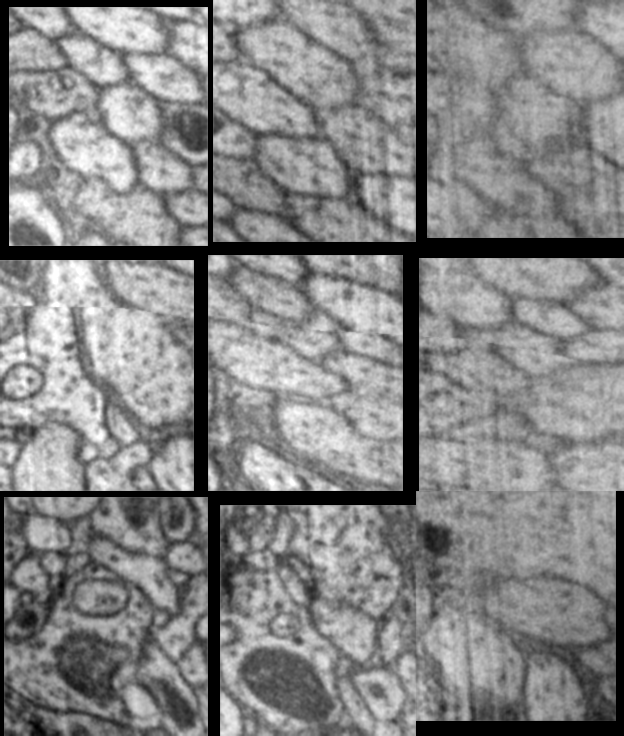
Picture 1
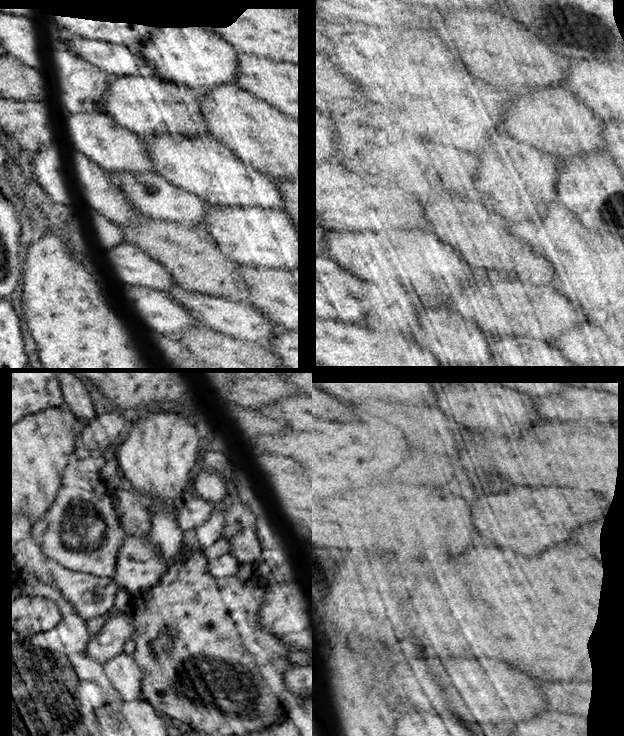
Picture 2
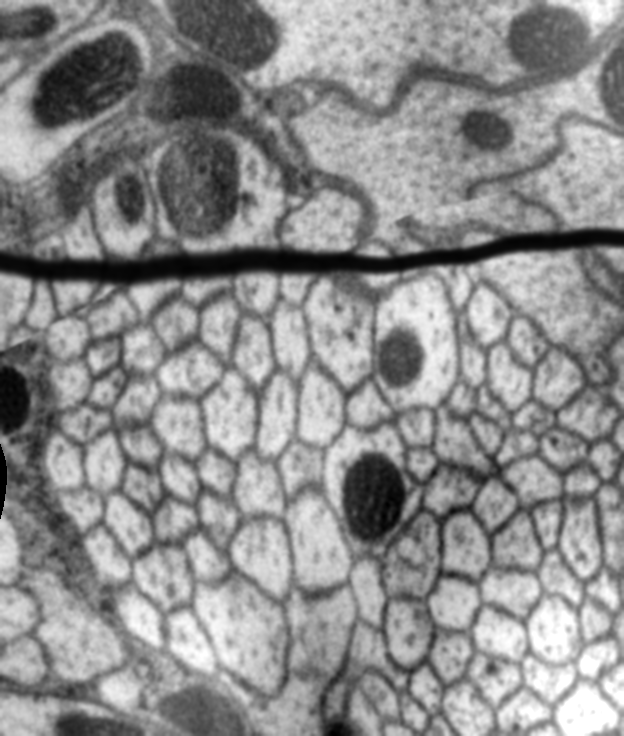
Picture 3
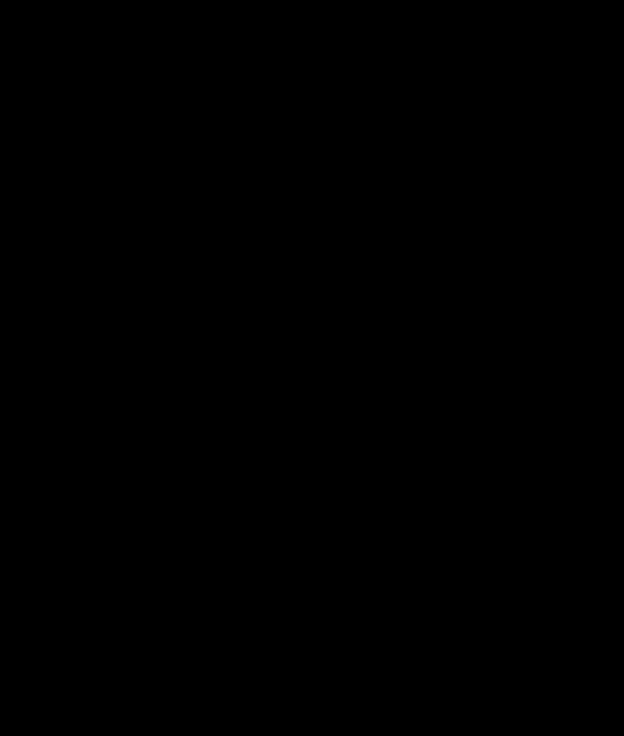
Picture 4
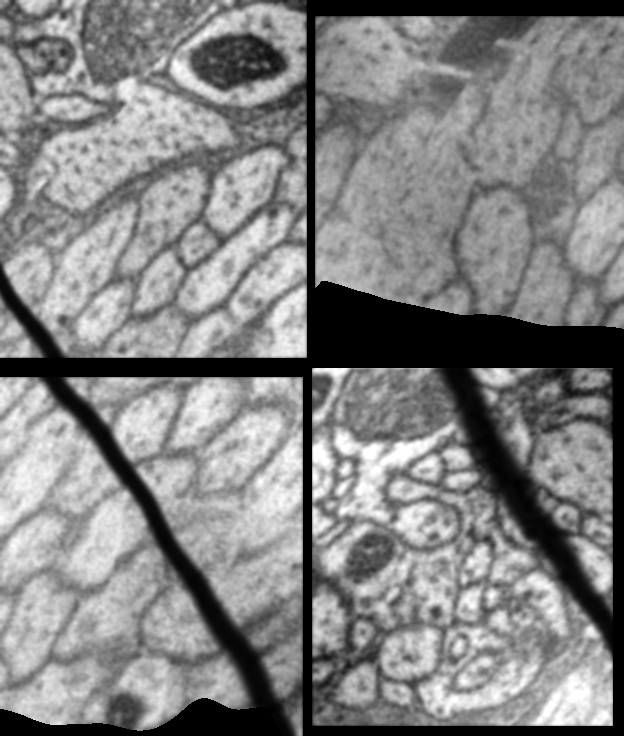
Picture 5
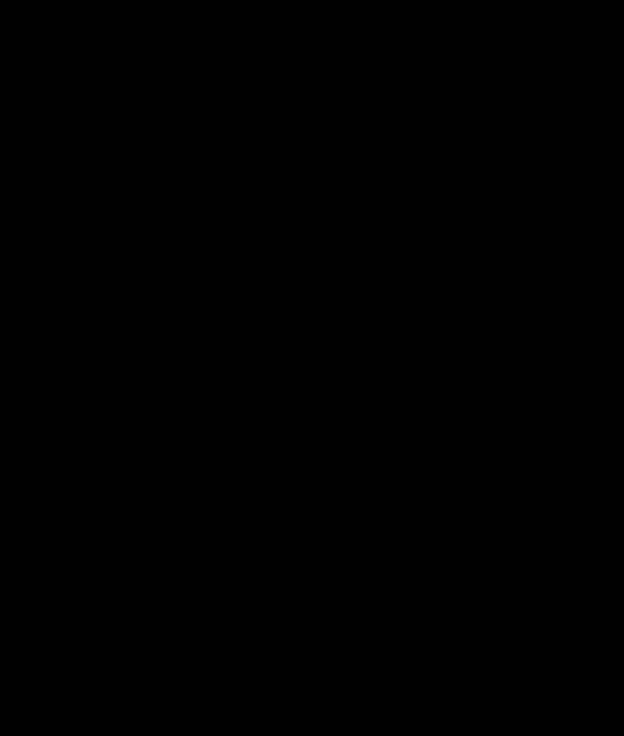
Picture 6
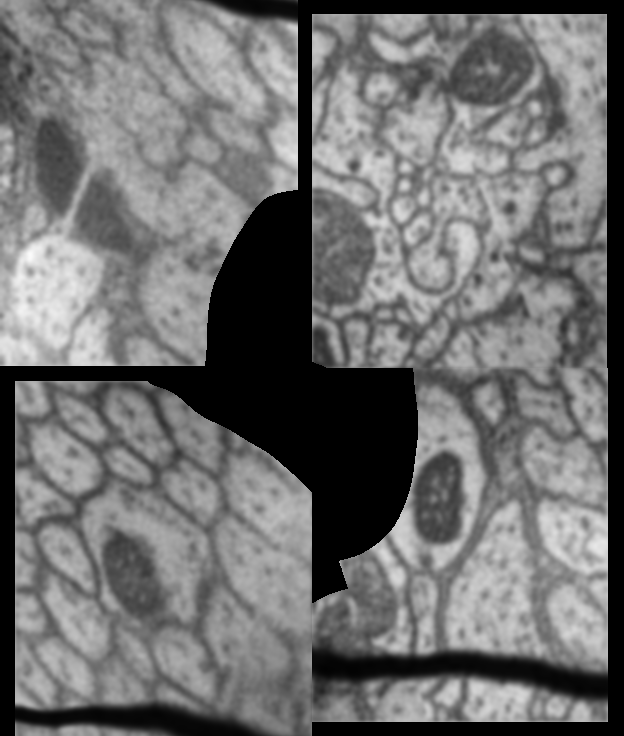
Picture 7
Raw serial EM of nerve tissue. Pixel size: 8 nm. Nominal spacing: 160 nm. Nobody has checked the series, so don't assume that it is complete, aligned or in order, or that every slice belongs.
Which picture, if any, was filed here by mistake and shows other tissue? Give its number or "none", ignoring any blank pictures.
3

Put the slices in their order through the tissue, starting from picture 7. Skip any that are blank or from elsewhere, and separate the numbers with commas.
7, 5, 2, 1

